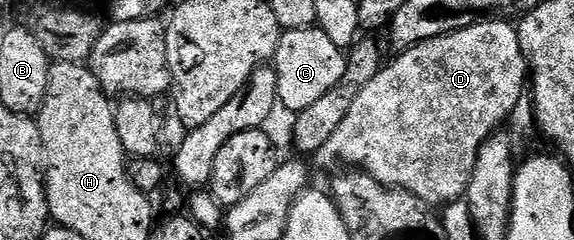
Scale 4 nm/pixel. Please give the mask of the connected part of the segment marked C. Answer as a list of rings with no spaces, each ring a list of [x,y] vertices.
[[[316,28],[286,30],[281,35],[277,51],[273,53],[271,65],[277,73],[277,100],[282,107],[296,112],[315,104],[326,92],[331,92],[347,65],[347,54],[336,46],[323,31]]]

